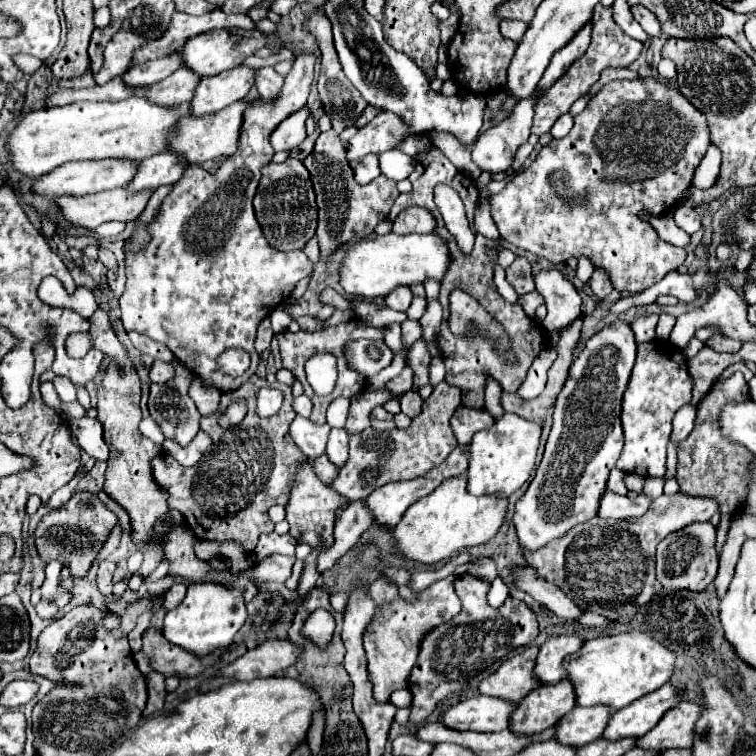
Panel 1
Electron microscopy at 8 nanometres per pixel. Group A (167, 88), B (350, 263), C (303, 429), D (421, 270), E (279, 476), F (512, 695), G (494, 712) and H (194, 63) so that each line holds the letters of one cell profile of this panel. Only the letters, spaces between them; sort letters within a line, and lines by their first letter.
A
B D
C
E
F
G
H

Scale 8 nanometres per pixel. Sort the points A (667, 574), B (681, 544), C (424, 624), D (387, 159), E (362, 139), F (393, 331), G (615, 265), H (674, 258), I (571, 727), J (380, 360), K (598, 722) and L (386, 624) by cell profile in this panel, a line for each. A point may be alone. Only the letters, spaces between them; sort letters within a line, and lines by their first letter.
A B
C L
D
E
F
G H
I K
J

